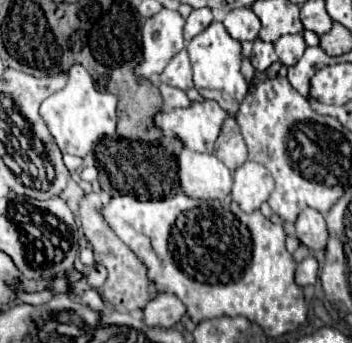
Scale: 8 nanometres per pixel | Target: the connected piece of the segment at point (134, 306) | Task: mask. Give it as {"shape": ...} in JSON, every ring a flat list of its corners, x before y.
{"shape":[[90,193,82,199,80,203,80,221,81,227,84,229,84,235,88,237,94,253,98,253,98,263,104,265,108,269,108,279,102,287,102,297,112,303,118,311,140,311,144,309,144,305,156,297,156,289,154,285,148,281,146,277,146,267,142,265,142,261,116,237,116,233,106,225,106,221,102,219,102,215,98,213,102,201,96,193]]}

